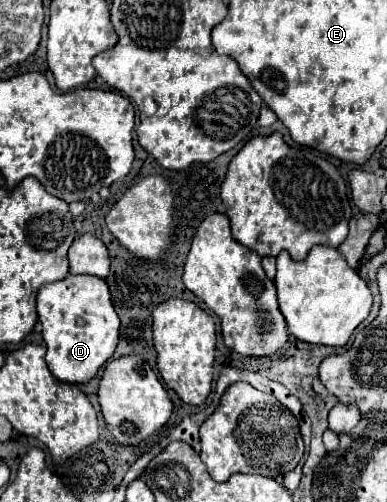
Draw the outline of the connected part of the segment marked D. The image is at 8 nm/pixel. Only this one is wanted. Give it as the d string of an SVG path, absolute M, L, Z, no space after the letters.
M69 273L61 281L47 283L37 293L37 313L43 323L43 341L47 347L45 359L49 371L57 379L67 383L87 383L115 353L119 339L119 317L113 309L105 279Z

